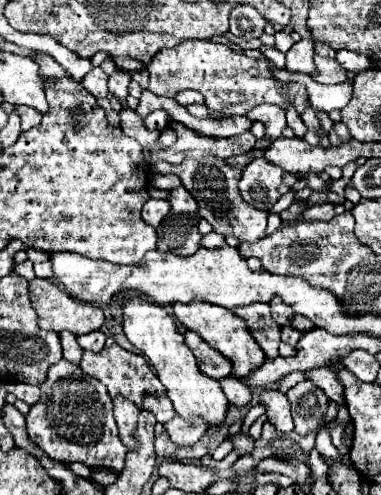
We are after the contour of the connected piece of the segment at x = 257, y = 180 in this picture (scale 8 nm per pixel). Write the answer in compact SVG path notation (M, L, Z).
M253 159L241 173L239 191L241 197L255 209L269 211L279 199L279 185L283 181L283 171L265 163L265 159Z

